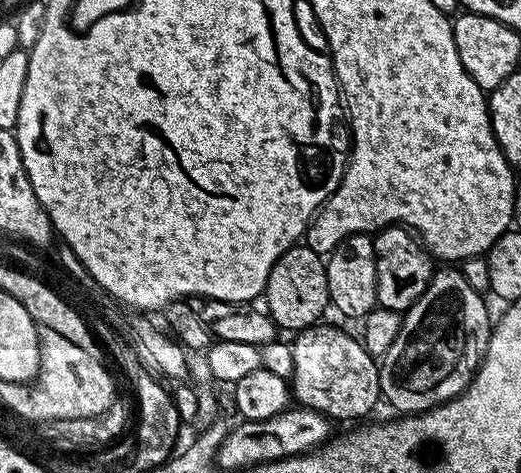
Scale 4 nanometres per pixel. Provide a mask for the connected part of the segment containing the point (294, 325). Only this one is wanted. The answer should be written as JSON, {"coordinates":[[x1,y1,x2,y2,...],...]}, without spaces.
{"coordinates":[[306,243,292,245,279,256,277,263,269,271,266,297,266,312,280,330,302,331,312,328,322,318,319,316,329,309,327,266,324,258,314,253]]}

